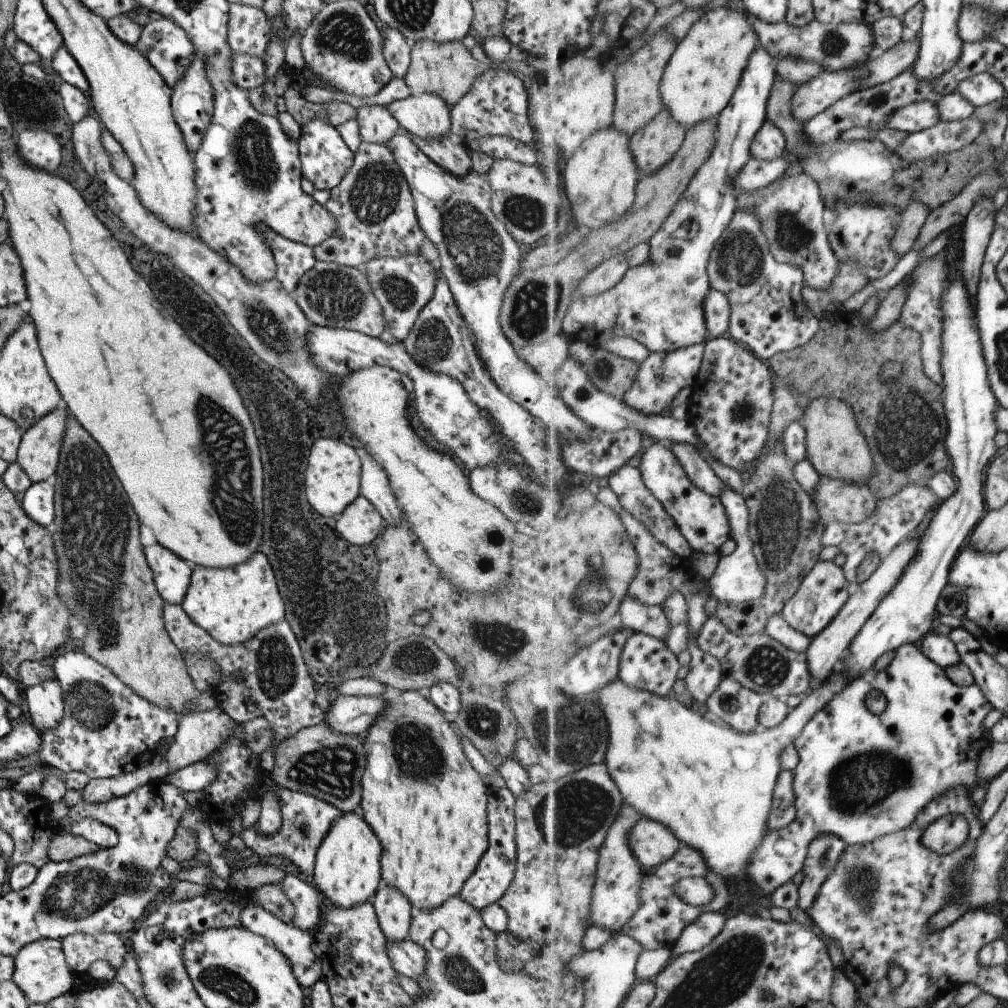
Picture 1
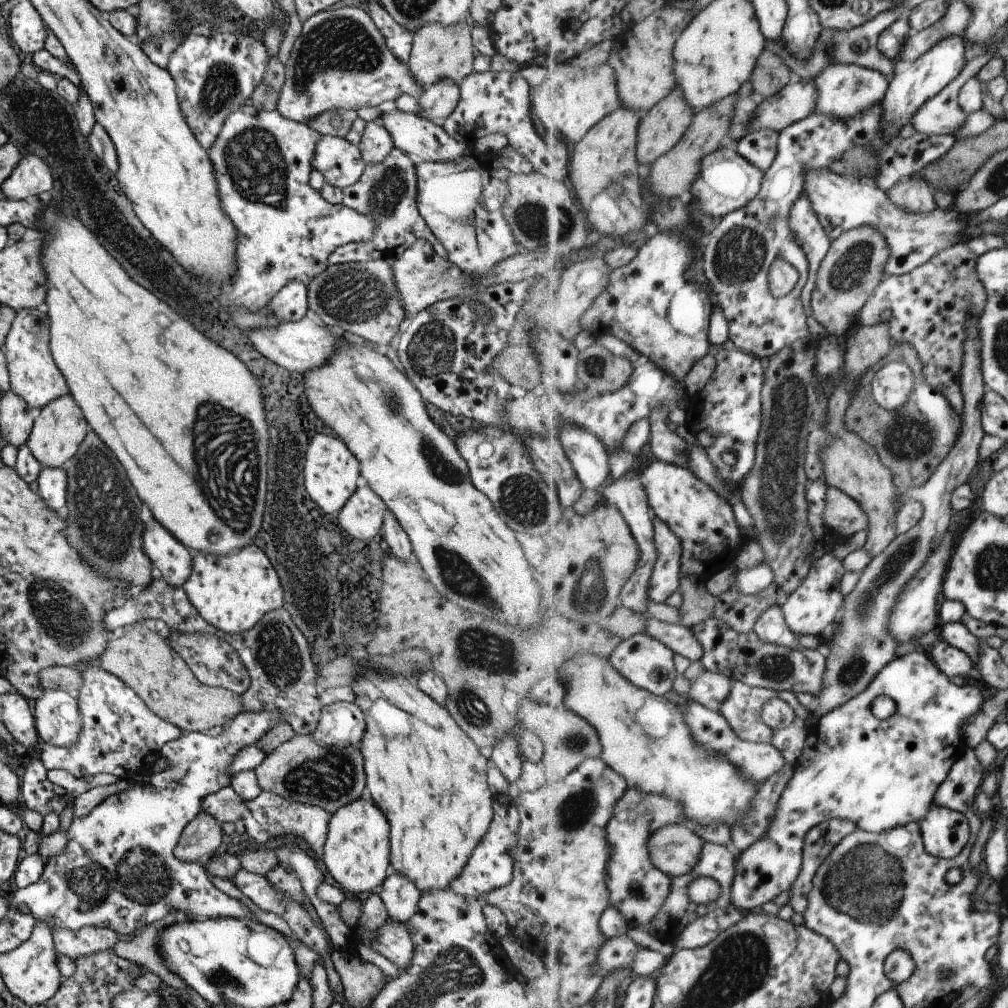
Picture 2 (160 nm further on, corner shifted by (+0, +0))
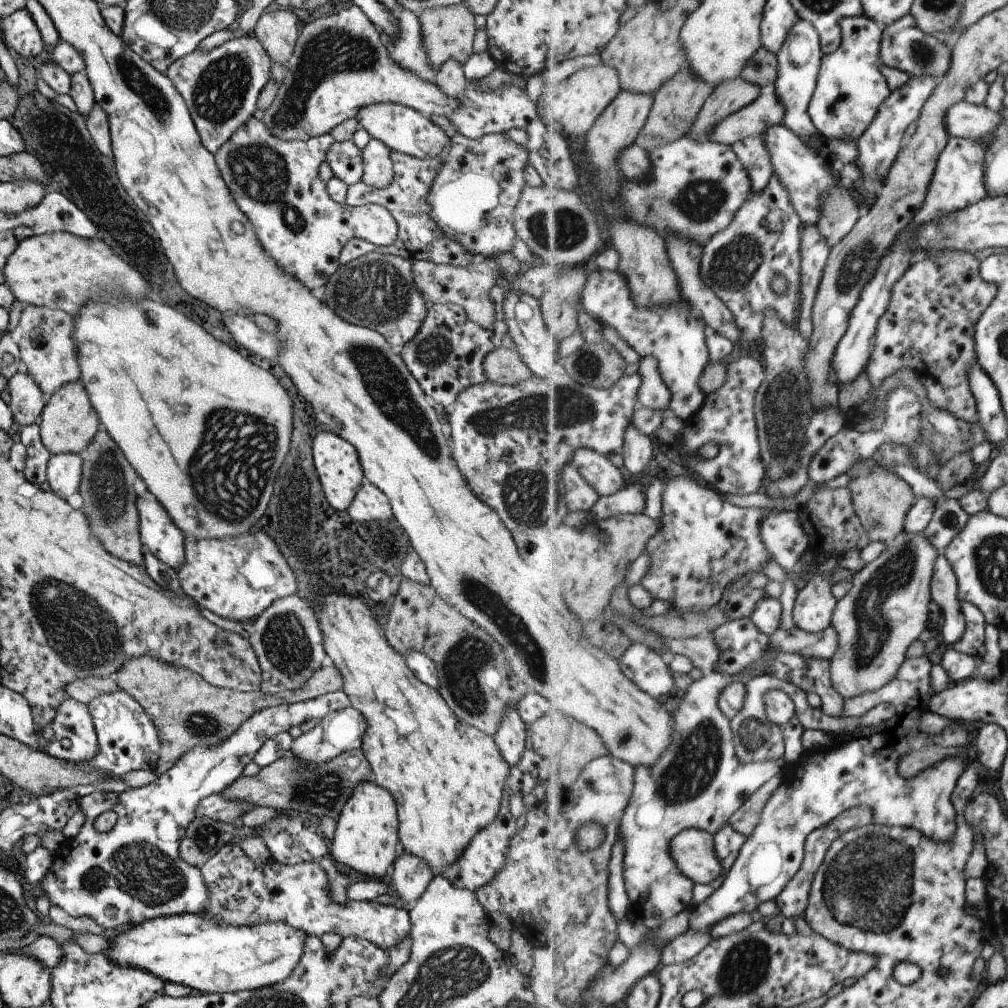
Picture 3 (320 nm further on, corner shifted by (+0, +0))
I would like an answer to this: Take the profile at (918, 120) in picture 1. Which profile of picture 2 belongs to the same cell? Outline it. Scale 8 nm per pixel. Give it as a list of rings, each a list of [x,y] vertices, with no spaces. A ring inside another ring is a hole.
[[[981,54],[973,60],[969,60],[961,75],[943,93],[937,94],[931,100],[927,100],[919,112],[911,118],[913,128],[919,133],[931,136],[953,135],[959,132],[967,122],[967,112],[959,106],[959,94],[967,80],[977,76],[977,73],[992,58],[999,54]]]

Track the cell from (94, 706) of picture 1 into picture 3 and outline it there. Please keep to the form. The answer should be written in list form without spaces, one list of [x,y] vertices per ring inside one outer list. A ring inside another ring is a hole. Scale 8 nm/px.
[[[117,690],[112,693],[99,695],[86,704],[92,725],[96,732],[96,741],[98,751],[94,757],[82,763],[71,763],[72,765],[91,765],[100,771],[103,771],[106,776],[121,777],[137,769],[153,770],[160,749],[158,732],[155,726],[150,721],[150,718],[145,714],[145,711],[135,702],[129,694],[123,690]]]

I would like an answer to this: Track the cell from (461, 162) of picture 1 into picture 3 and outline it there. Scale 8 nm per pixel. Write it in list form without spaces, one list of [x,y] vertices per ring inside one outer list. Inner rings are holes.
[[[373,103],[357,109],[358,126],[371,139],[382,142],[390,151],[397,151],[415,158],[441,158],[449,148],[449,138],[440,127],[431,123],[421,113],[395,103]]]

